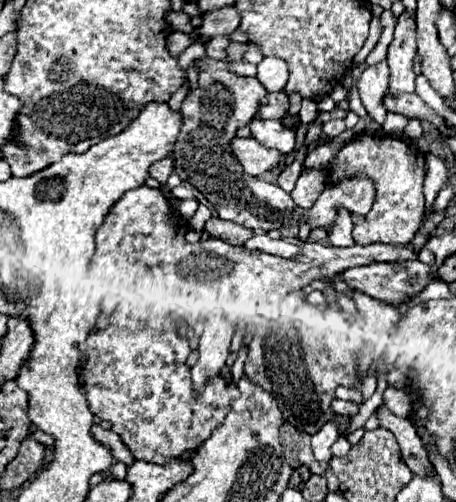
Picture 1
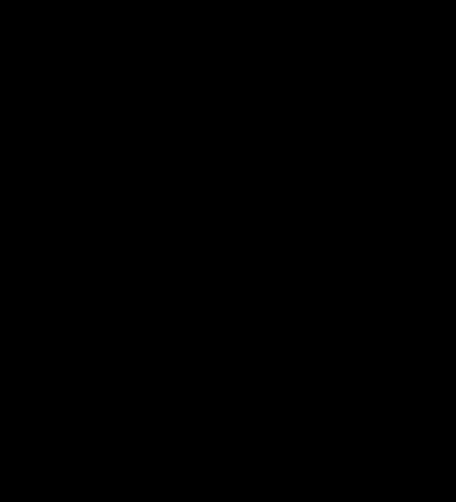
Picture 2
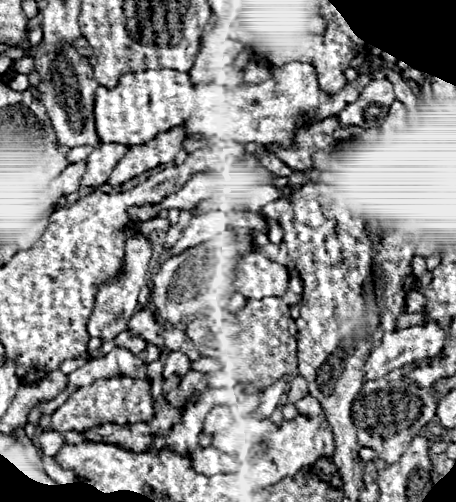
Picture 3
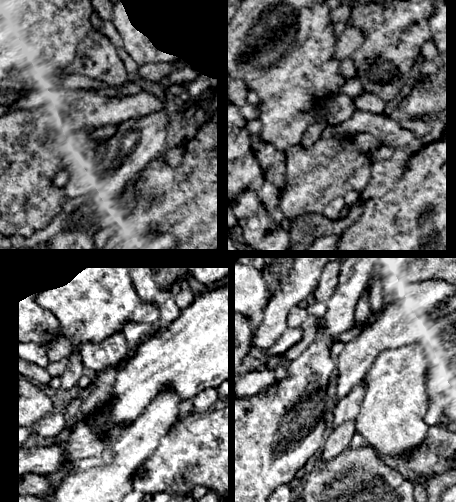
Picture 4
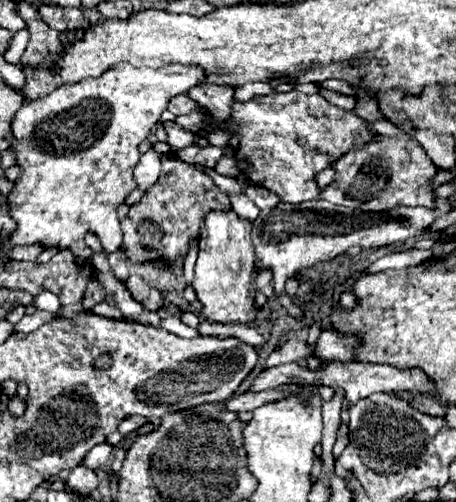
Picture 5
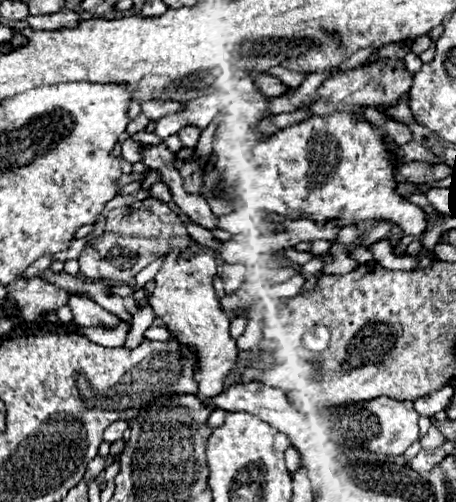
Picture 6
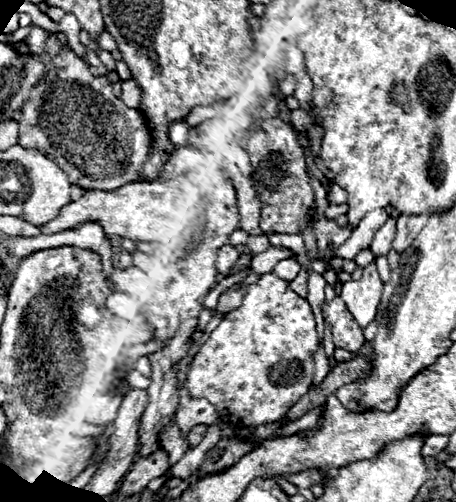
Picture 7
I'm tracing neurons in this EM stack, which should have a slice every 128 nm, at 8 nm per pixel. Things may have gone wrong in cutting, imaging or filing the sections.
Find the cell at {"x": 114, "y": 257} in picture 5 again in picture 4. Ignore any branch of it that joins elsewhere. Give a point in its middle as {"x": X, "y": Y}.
{"x": 419, "y": 128}

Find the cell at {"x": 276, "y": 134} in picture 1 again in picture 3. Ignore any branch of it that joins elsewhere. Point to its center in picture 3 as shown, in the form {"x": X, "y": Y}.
{"x": 101, "y": 162}

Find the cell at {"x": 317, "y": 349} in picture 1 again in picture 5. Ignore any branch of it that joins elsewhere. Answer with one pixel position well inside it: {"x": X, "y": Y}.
{"x": 170, "y": 214}

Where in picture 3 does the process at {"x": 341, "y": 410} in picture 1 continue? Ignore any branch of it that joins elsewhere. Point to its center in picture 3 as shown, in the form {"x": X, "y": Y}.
{"x": 269, "y": 400}

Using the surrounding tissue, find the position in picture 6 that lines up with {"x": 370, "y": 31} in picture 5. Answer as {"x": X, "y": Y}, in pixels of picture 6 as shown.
{"x": 312, "y": 17}

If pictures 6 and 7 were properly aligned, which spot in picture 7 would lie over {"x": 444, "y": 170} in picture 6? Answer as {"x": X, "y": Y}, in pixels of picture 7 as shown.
{"x": 192, "y": 463}

